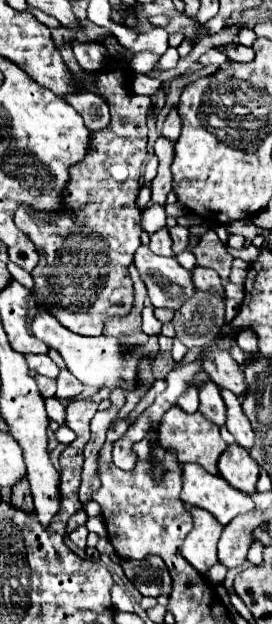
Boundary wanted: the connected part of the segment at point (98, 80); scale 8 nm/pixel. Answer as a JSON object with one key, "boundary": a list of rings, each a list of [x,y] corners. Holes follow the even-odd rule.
{"boundary":[[[114,61],[108,67],[108,71],[100,71],[100,75],[88,75],[88,83],[96,85],[98,93],[108,99],[112,123],[108,129],[92,133],[92,147],[84,161],[80,161],[70,171],[70,181],[64,191],[64,205],[72,213],[72,217],[52,217],[38,211],[32,211],[30,207],[20,205],[16,209],[16,225],[36,243],[36,249],[40,253],[40,265],[36,271],[32,271],[34,279],[34,297],[36,301],[44,301],[48,305],[48,311],[70,331],[80,335],[102,335],[104,321],[110,317],[124,317],[130,313],[132,301],[134,301],[134,287],[128,273],[128,265],[132,263],[132,257],[136,249],[140,247],[140,209],[136,205],[136,197],[140,191],[140,167],[146,159],[146,113],[152,107],[150,97],[136,95],[130,89],[130,79],[126,75],[126,67],[122,61],[116,61],[116,65],[122,65],[122,69],[114,69]],[[64,223],[92,223],[92,233],[70,233],[66,231]]]}

